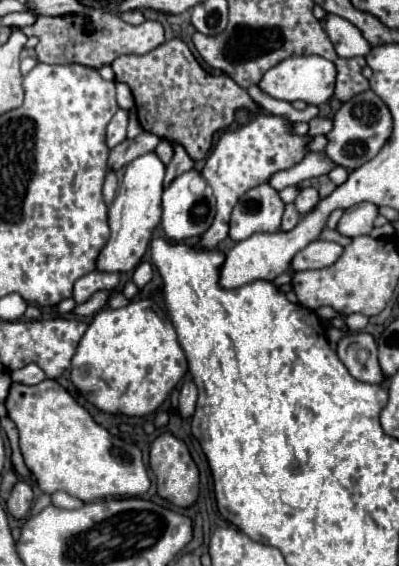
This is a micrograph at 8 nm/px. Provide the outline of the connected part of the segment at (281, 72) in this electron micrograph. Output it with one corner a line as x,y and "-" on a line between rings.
302,55
302,57
288,57
286,61
278,63
274,69
268,69
258,83
262,91
266,91
274,99
282,101
304,101
308,105
322,105
334,95
336,85
336,65
324,57
318,55

